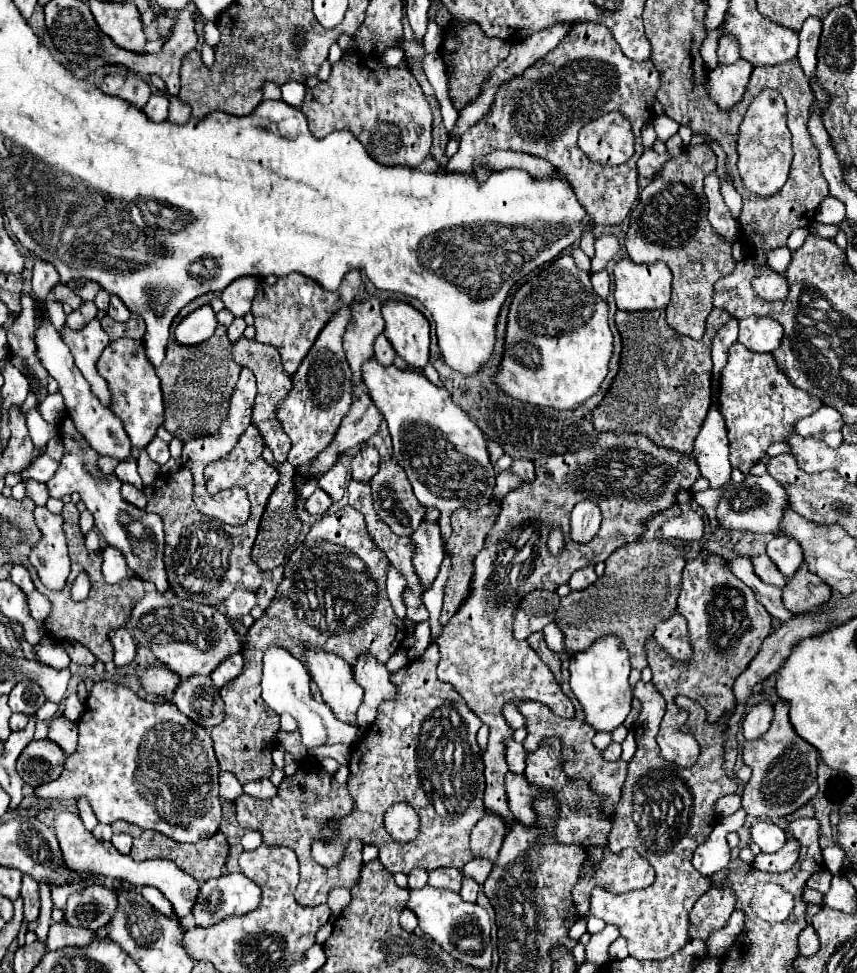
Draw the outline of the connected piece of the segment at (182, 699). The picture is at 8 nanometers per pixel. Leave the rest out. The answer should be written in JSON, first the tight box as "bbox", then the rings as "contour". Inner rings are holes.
{"bbox":[174,675,224,729],"contour":[[[192,675],[178,683],[174,691],[174,705],[192,721],[210,729],[224,719],[224,703],[210,677]]]}

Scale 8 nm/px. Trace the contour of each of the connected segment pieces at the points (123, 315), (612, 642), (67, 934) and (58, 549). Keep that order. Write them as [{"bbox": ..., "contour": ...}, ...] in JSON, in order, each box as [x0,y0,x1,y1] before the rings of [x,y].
[{"bbox":[108,295,130,321],"contour":[[[112,295],[110,307],[108,307],[108,315],[112,319],[116,319],[116,321],[128,321],[130,311],[128,311],[128,307],[124,307],[124,303],[122,303],[122,299],[118,299],[118,295]]]},{"bbox":[570,635,632,731],"contour":[[[604,635],[592,643],[586,651],[574,653],[570,659],[570,687],[584,707],[586,721],[596,731],[614,731],[630,713],[632,693],[628,689],[630,655],[622,639],[616,635]]]},{"bbox":[46,923,98,951],"contour":[[[52,923],[46,939],[48,951],[56,951],[62,947],[88,947],[98,937],[96,931],[88,931],[86,927],[72,927],[68,923]]]},{"bbox":[30,507,70,589],"contour":[[[46,507],[34,509],[36,525],[42,531],[42,541],[32,549],[30,563],[36,567],[42,583],[48,589],[62,589],[70,573],[70,557],[66,535],[62,531],[62,515],[50,513]]]}]

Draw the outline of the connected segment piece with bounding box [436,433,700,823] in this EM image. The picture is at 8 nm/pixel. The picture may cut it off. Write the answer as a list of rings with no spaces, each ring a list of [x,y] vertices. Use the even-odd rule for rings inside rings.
[[[600,433],[600,443],[588,451],[536,459],[534,467],[538,475],[536,481],[532,485],[524,483],[504,499],[500,515],[486,535],[484,549],[474,559],[470,595],[436,641],[440,647],[438,679],[452,683],[468,707],[490,727],[488,749],[482,755],[486,765],[484,803],[488,811],[504,817],[506,823],[510,823],[512,813],[504,791],[504,775],[508,773],[504,753],[506,739],[514,735],[514,729],[508,727],[502,715],[504,705],[512,701],[520,707],[524,699],[534,699],[548,705],[562,719],[574,717],[572,701],[540,655],[526,641],[514,639],[512,625],[522,599],[536,589],[556,591],[562,583],[570,581],[574,571],[588,563],[606,561],[618,547],[636,541],[636,535],[642,531],[642,521],[656,511],[668,509],[674,503],[674,493],[678,489],[690,489],[700,477],[698,465],[690,455],[676,455],[656,447],[650,439],[644,439],[644,435],[616,433]],[[584,499],[598,503],[602,527],[590,543],[578,545],[568,537],[570,513],[574,505]],[[556,525],[562,527],[566,537],[566,551],[560,557],[550,555],[546,547],[548,533]]]

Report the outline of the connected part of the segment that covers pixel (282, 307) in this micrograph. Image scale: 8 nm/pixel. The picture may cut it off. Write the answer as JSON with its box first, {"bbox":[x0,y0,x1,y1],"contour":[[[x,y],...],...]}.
{"bbox":[252,269,360,375],"contour":[[[354,269],[346,273],[344,281],[336,291],[326,291],[318,281],[304,277],[300,273],[290,273],[286,277],[280,277],[276,285],[260,283],[256,297],[252,301],[252,315],[254,315],[254,327],[256,327],[256,339],[260,343],[268,343],[278,347],[282,355],[284,369],[294,375],[300,367],[302,359],[312,349],[318,333],[340,307],[354,301],[356,293],[360,289],[360,269]]]}

